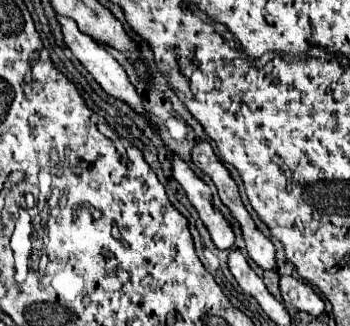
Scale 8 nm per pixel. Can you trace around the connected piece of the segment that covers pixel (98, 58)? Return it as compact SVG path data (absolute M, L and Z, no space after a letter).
M58 17L58 21L62 25L62 35L66 45L78 57L78 61L92 73L92 77L100 83L100 87L108 95L126 101L134 111L144 115L146 111L142 109L142 99L136 95L136 89L130 85L124 67L100 43L84 35L74 21L70 21L68 17Z

